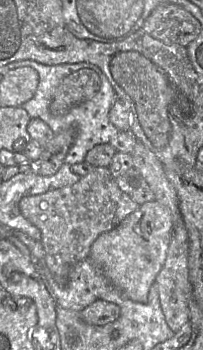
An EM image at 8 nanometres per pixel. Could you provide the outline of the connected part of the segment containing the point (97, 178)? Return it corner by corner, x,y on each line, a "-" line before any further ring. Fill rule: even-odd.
93,167
73,185
43,194
24,196
19,201
22,215
41,231
45,265
59,283
66,283
70,269
86,259
96,238
116,227
139,205
123,192
108,167

